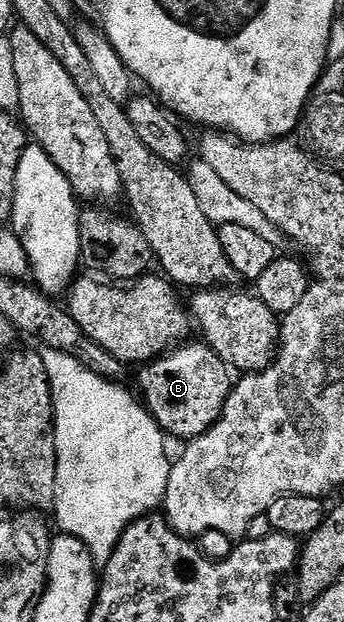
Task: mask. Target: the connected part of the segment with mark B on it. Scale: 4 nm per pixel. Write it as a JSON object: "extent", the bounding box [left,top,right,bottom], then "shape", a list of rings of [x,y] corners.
{"extent":[138,343,236,443],"shape":[[[202,343],[186,344],[179,344],[143,364],[139,368],[142,370],[138,373],[138,389],[142,392],[141,400],[163,433],[171,438],[183,437],[183,442],[189,443],[204,435],[222,418],[222,409],[236,381],[230,378],[231,366],[216,357],[212,349]]]}

